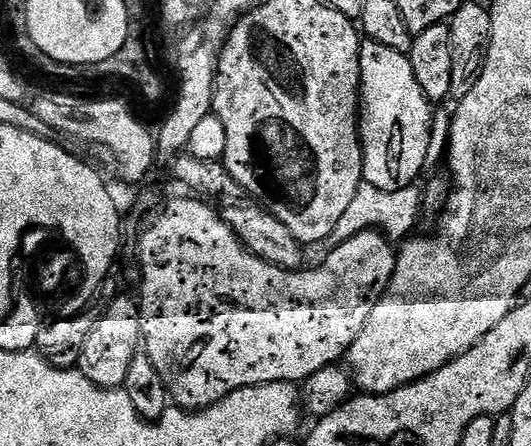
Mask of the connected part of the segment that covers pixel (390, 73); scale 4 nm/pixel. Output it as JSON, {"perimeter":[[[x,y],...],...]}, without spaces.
{"perimeter":[[[362,41],[359,129],[364,181],[368,185],[393,193],[418,181],[429,158],[429,109],[431,103],[415,80],[408,53]]]}

